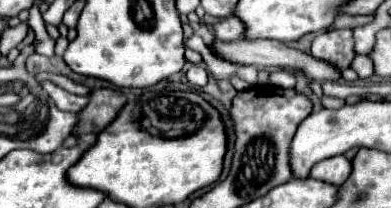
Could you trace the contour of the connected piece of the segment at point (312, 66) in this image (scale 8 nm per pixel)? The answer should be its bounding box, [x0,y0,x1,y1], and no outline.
[211,37,341,81]

